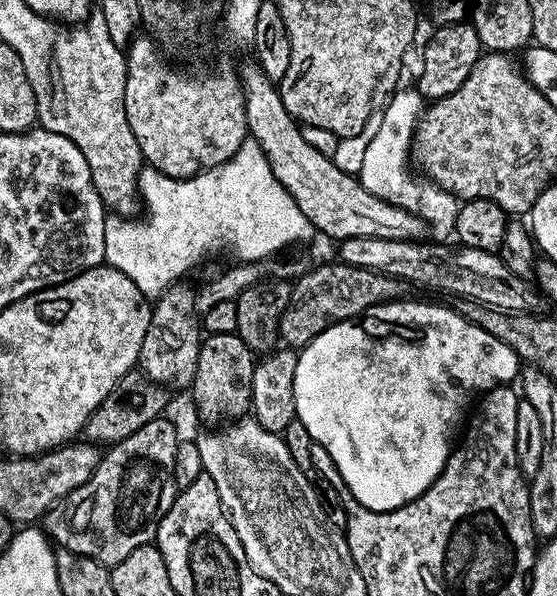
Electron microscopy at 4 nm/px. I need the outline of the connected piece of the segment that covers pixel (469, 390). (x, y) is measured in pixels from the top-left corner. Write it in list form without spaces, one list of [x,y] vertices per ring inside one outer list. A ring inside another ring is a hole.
[[[408,298],[394,300],[388,304],[378,304],[356,319],[337,322],[333,326],[329,326],[329,330],[317,334],[317,338],[313,338],[313,342],[309,342],[301,349],[297,362],[297,375],[293,377],[293,398],[297,419],[305,426],[305,430],[309,430],[314,443],[325,446],[325,450],[329,450],[329,458],[333,458],[333,462],[337,466],[345,486],[349,486],[353,498],[357,498],[357,502],[361,502],[361,506],[374,512],[392,512],[393,509],[405,506],[410,500],[416,500],[422,492],[429,490],[429,486],[439,477],[445,462],[451,457],[451,450],[457,443],[457,437],[460,435],[477,397],[490,392],[493,388],[510,385],[511,379],[514,376],[516,379],[521,372],[521,361],[518,354],[509,346],[505,346],[505,342],[497,342],[497,338],[493,338],[493,334],[485,334],[485,330],[481,330],[481,326],[461,318],[455,313],[454,307],[447,305],[446,308],[443,304],[426,304],[423,300],[415,299]]]

